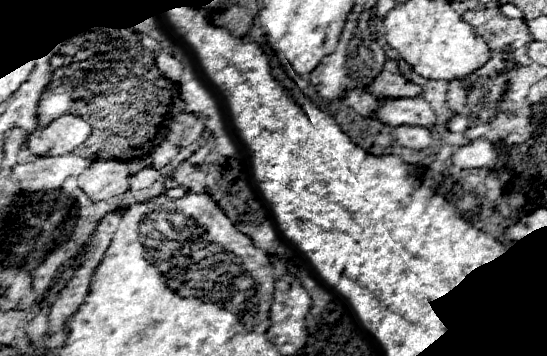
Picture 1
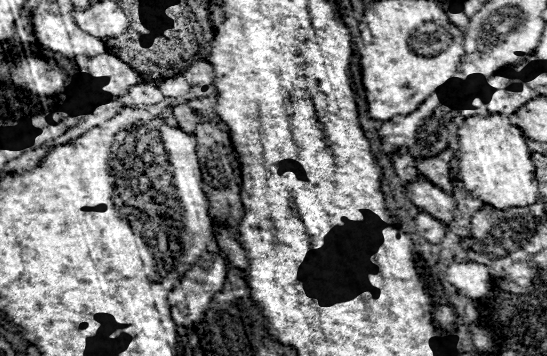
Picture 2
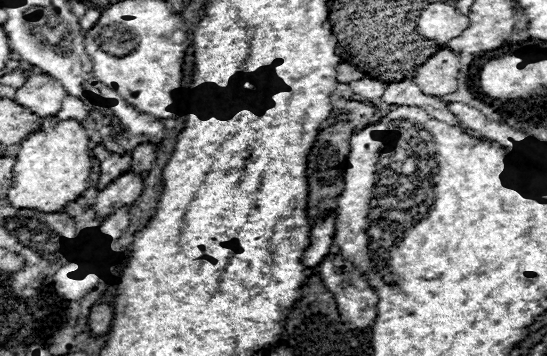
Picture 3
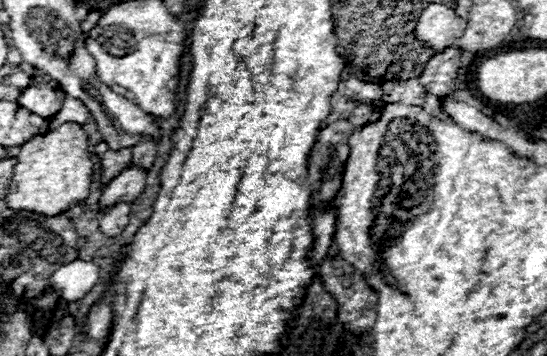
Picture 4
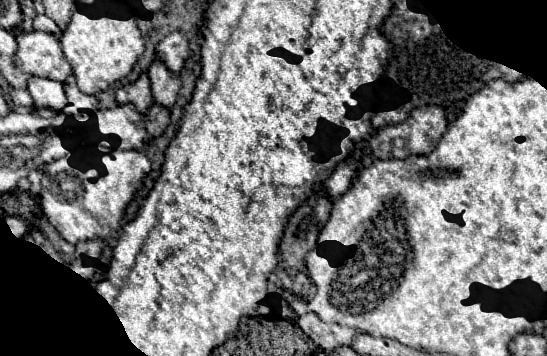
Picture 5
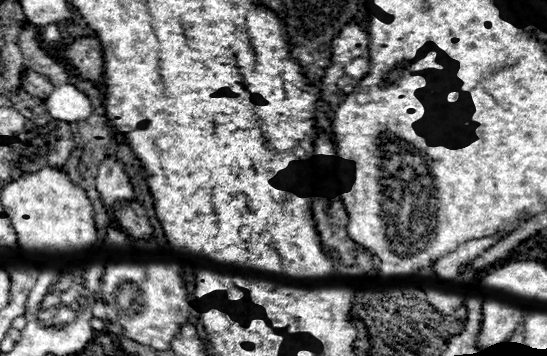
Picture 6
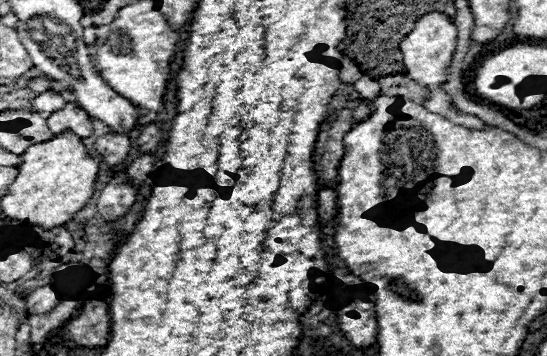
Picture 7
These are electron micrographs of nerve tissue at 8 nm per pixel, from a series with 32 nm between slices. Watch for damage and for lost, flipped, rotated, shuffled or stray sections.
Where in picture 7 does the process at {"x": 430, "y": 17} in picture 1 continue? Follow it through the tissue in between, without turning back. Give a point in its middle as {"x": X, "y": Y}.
{"x": 56, "y": 178}

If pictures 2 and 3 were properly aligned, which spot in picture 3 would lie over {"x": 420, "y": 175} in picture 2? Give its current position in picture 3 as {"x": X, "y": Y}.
{"x": 126, "y": 175}

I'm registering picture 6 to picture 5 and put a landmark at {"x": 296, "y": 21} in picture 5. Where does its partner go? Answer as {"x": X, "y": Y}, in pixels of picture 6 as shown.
{"x": 184, "y": 61}

